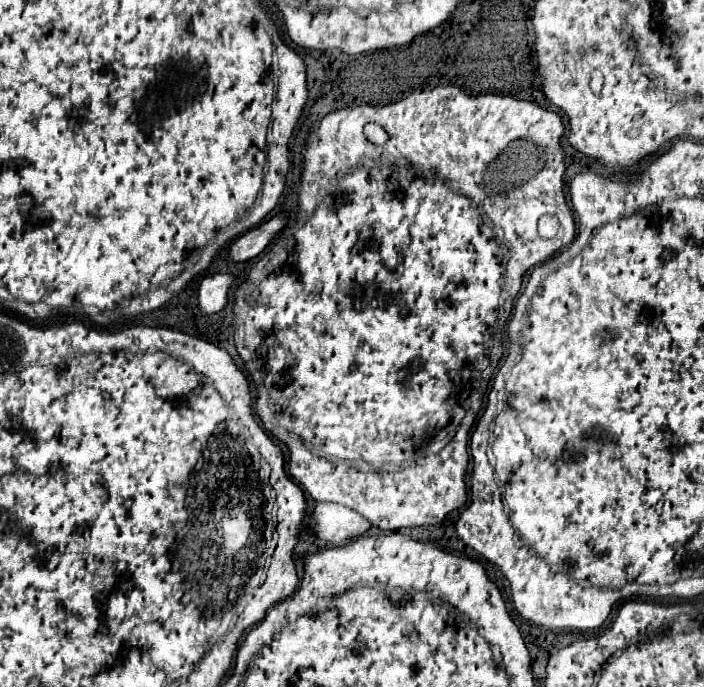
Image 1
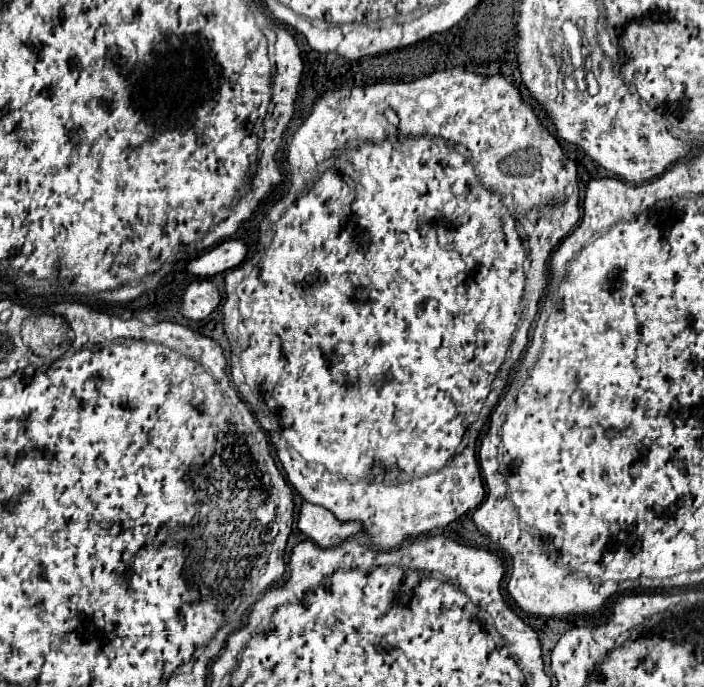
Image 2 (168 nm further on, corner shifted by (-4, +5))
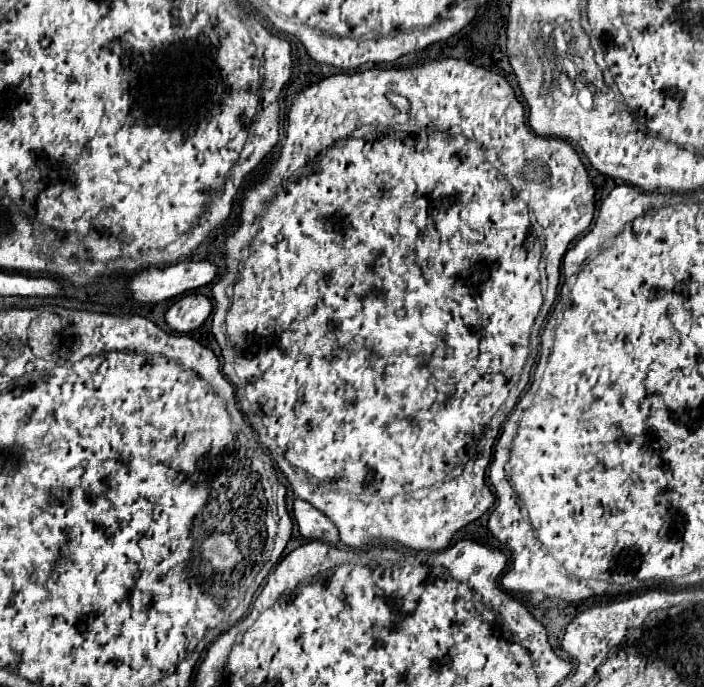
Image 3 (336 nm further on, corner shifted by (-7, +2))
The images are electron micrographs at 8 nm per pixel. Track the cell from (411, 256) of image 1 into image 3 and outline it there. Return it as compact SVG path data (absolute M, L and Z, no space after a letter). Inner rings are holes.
M443 58L443 60L429 62L429 64L423 64L423 66L419 66L419 68L409 68L409 70L377 70L377 68L375 68L375 70L367 70L367 72L351 74L351 76L349 76L349 74L337 74L337 76L329 76L329 78L321 80L319 84L313 84L313 86L305 88L303 92L299 92L299 94L293 98L293 106L291 106L291 112L289 112L289 132L287 132L287 136L285 136L285 142L283 142L283 148L281 148L281 156L279 156L279 160L271 166L271 172L265 176L265 180L257 182L257 184L245 194L245 198L243 198L243 212L241 212L241 230L235 232L231 238L227 238L227 242L225 242L225 246L223 246L223 252L225 252L225 256L227 256L227 258L225 258L225 270L219 274L219 278L217 278L215 284L213 284L213 298L215 298L213 334L215 334L215 338L217 338L217 342L219 342L221 349L223 374L235 387L240 409L245 418L249 418L249 422L255 426L260 442L263 442L263 444L276 454L279 453L271 457L277 462L277 466L281 468L281 472L285 474L287 482L293 486L293 492L295 492L299 498L303 498L305 502L309 502L311 506L315 506L317 510L321 510L323 514L327 514L327 516L335 522L335 526L337 526L337 530L339 530L339 536L341 536L341 540L343 540L347 546L351 546L351 548L363 548L363 546L373 546L373 544L381 544L381 542L395 542L395 544L401 544L401 546L411 548L411 550L443 550L443 548L449 544L451 536L453 536L459 528L463 528L465 524L477 520L485 510L489 510L489 508L493 506L495 498L493 498L489 486L485 484L485 470L487 470L489 460L492 458L493 446L498 438L499 430L501 430L503 423L512 412L526 388L525 384L527 384L527 378L529 378L531 364L535 362L535 356L537 356L537 350L539 350L539 332L541 332L541 326L543 326L543 322L545 322L545 318L547 318L547 312L549 312L551 306L553 306L558 294L561 258L563 258L563 254L567 252L569 242L575 240L579 234L583 234L583 232L589 228L589 224L591 224L591 220L593 220L593 212L595 212L595 190L593 190L593 184L591 184L591 180L589 180L589 176L587 176L587 170L585 170L583 162L579 160L577 152L573 150L573 146L571 146L569 142L565 142L565 140L555 140L555 138L537 136L537 134L527 126L523 104L517 100L517 96L515 96L513 88L509 86L509 82L507 82L503 76L499 76L499 74L495 74L495 72L491 72L491 70L479 68L479 66L475 66L475 64L467 62L467 60ZM389 92L395 92L395 94L405 96L405 98L409 100L409 104L411 104L411 110L407 113L403 113L393 108L393 106L389 104L389 100L387 100L387 94L389 94ZM373 114L375 114L375 116L373 116ZM410 118L411 122L415 122L415 124L419 124L419 126L423 126L423 122L429 122L431 126L437 126L437 128L443 128L443 130L459 128L463 136L453 136L453 134L441 132L441 130L437 130L437 128L419 128L419 126L415 126L415 124L409 124L409 126L403 126L403 128L373 128L373 126L391 126L393 122L409 123ZM369 124L373 124L373 126L371 126L371 128L363 128L363 130L359 130L357 134L351 134L351 132L355 132L357 128L369 126ZM333 134L335 134L335 138L333 138ZM347 136L349 136L349 138L347 138ZM343 138L347 138L347 140L343 140ZM467 138L469 138L469 140L467 140ZM339 140L343 140L343 144L337 144ZM471 140L481 142L481 144L483 144L483 142L511 142L511 146L505 146L505 148L511 148L511 158L501 160L501 164L503 164L503 176L505 176L507 180L511 180L511 184L499 174L497 168L493 168L493 166L485 160L483 150L477 148L477 144L471 142ZM335 144L337 144L337 146L335 146ZM329 146L335 146L335 148L323 152L323 156L319 156L319 160L313 160L321 150L325 150L325 148L329 148ZM309 162L311 162L311 164L309 164ZM523 162L535 162L535 164L531 164L533 170L531 170L531 168L519 168L519 166L523 166ZM303 166L307 166L307 168L303 168ZM297 169L299 169L299 172L295 172ZM294 172L295 176L291 176ZM289 176L291 176L291 180L287 180ZM283 180L285 180L285 182L283 182ZM281 184L283 184L283 188L281 188ZM279 188L281 188L281 190L279 190ZM277 190L279 190L279 192L277 192ZM275 192L277 192L277 194L275 194ZM273 194L275 194L275 196L273 196ZM269 196L271 196L271 200L269 200ZM265 200L269 200L267 206L265 206ZM527 202L543 202L543 216L551 216L551 218L557 216L557 222L561 222L561 224L557 224L557 228L561 228L561 230L557 230L557 236L547 234L545 230L541 230L541 224L543 224L545 220L539 222L537 216L533 214L533 210L527 206ZM263 206L265 206L265 208L263 208ZM261 210L263 210L263 212L261 212ZM259 212L261 212L261 214L259 214ZM427 214L429 214L429 216L427 216ZM257 216L259 216L259 220L255 222ZM253 222L255 222L255 228L253 228L253 240L251 240L251 226L253 226ZM381 234L383 234L383 236L381 236ZM553 238L555 238L555 240L553 240ZM249 242L251 242L251 244L249 244ZM247 244L249 244L249 248L247 248ZM379 248L381 248L381 250L379 250ZM247 250L249 250L249 252L247 252ZM245 252L247 252L247 256L245 256ZM541 252L543 252L543 258L545 258L545 264L547 264L545 270L547 270L547 280L549 280L549 284L547 284L547 294L545 294L545 302L543 302L543 296L541 296L539 270L537 270L539 260L541 260ZM239 258L243 258L243 268L241 268ZM239 268L241 268L241 270L239 270ZM237 270L239 270L239 276L237 276ZM235 278L237 278L237 280L235 280ZM437 290L439 290L439 294L437 294ZM321 304L323 304L323 306L321 306ZM541 304L543 304L543 308L541 308ZM229 306L231 306L231 308L229 308ZM539 308L541 308L541 312L539 312ZM379 312L383 314L383 320L377 322L377 314L379 314ZM537 314L539 314L539 318L537 318ZM535 318L537 318L537 322L535 322L535 328L533 328L533 332L531 332L533 320L535 320ZM353 326L355 326L355 330L353 330ZM529 332L531 332L531 356L529 356L529 360L527 360L527 354L529 354ZM351 346L353 346L355 350L353 350ZM357 348L359 348L359 350L357 350ZM409 352L411 352L411 354L409 354ZM267 356L269 356L269 358L267 358ZM525 360L527 360L526 364ZM401 362L403 362L403 364L401 364ZM407 370L409 370L409 372L407 372ZM455 370L457 370L457 372L455 372ZM519 372L521 372L521 380L519 380L519 384L517 384ZM355 374L357 374L357 376L355 376ZM407 374L409 374L409 376L407 376ZM409 380L419 380L419 382L409 382ZM297 384L305 384L307 392L293 392L293 390L297 390ZM409 384L423 384L423 386L421 386L421 388L415 388L415 390L409 390ZM311 390L313 390L313 392L311 392ZM441 404L443 404L443 408L441 408ZM475 446L477 446L477 452L475 452ZM473 452L475 452L475 456L473 456ZM471 456L473 456L473 458L471 458ZM467 458L469 458L469 460L467 460ZM287 460L289 460L291 464L295 464L295 466L291 466ZM465 460L467 460L467 462L465 462ZM463 462L465 462L465 464L463 464ZM459 464L461 464L461 466L459 466ZM455 466L459 466L459 468L455 468ZM301 468L303 468L303 470L301 470ZM453 468L455 468L455 474L453 474L451 478L447 478L447 482L443 482L439 488L431 488L433 484L441 482ZM307 474L309 474L309 476L307 476ZM311 478L313 478L315 482L313 482ZM319 482L329 482L329 484L335 486L339 492L337 492L335 488L331 490L331 488L327 488L325 484L319 484ZM419 488L431 488L431 490L429 490L423 498L407 496L407 494L411 494L411 492L415 492L415 490L419 490ZM343 492L347 492L347 494L343 494ZM399 494L401 494L401 496L399 496ZM349 496L351 496L351 498L349 498ZM353 498L357 498L357 500L353 500ZM361 500L363 500L363 502L361 502ZM385 500L387 500L387 502L385 502ZM365 502L367 502L367 504L365 504Z

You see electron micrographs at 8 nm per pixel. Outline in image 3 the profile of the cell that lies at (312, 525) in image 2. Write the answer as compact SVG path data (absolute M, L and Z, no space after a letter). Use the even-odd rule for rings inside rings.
M295 500L293 514L295 514L301 536L319 540L325 544L339 544L339 532L335 524L331 522L331 518L321 514L317 508L307 504L305 500Z

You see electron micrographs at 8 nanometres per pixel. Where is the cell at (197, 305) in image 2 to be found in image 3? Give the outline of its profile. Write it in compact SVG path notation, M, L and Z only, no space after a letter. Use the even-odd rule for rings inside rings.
M189 292L189 294L183 294L177 302L173 302L173 306L165 312L165 320L171 326L171 330L189 334L209 318L211 310L213 310L213 304L205 294Z

